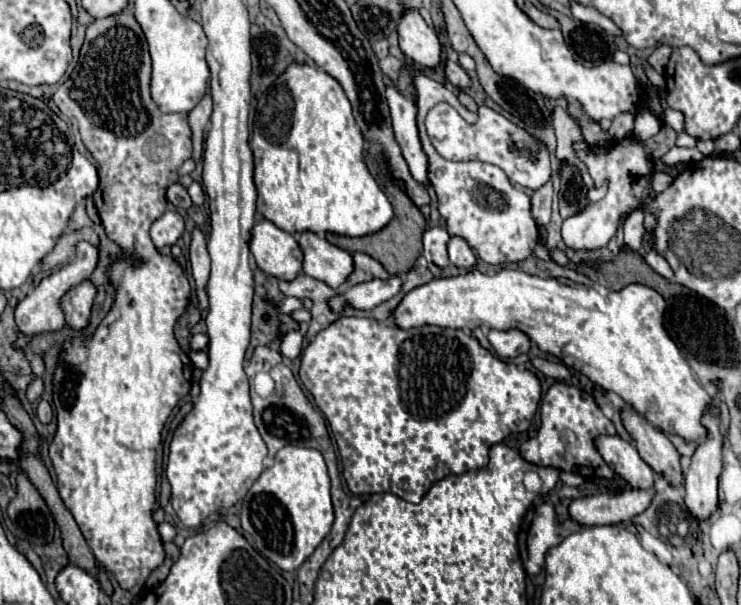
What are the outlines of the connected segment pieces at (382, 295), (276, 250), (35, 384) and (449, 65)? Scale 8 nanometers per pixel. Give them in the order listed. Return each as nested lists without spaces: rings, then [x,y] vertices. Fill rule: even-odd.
[[[391,277],[389,281],[373,279],[367,283],[359,283],[355,287],[349,287],[343,293],[337,293],[335,299],[331,299],[331,303],[327,303],[327,305],[335,313],[341,313],[345,307],[369,311],[369,309],[385,303],[387,299],[391,299],[399,289],[401,289],[399,277]]]
[[[259,219],[251,231],[251,253],[257,267],[277,279],[295,279],[303,273],[303,251],[295,237],[267,219]]]
[[[33,377],[33,381],[27,387],[27,401],[33,405],[35,399],[41,397],[41,393],[43,393],[43,381],[39,377]]]
[[[445,61],[445,77],[447,77],[447,81],[453,85],[453,87],[457,87],[457,89],[465,89],[465,87],[469,87],[469,77],[467,77],[467,73],[457,65],[457,63],[453,63],[453,61]]]

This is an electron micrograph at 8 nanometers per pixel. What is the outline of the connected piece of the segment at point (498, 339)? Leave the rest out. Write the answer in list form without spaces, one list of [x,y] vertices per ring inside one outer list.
[[[511,329],[511,331],[489,331],[487,339],[489,339],[489,343],[495,349],[495,353],[501,359],[513,359],[513,357],[517,357],[521,353],[527,353],[529,347],[531,347],[529,337],[523,335],[517,329]]]

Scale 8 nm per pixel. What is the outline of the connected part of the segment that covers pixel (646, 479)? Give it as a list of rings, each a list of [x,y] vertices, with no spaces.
[[[599,435],[595,437],[595,447],[605,459],[605,463],[627,483],[631,483],[631,487],[653,487],[655,471],[651,471],[651,467],[641,459],[641,455],[631,443],[623,441],[617,435]]]

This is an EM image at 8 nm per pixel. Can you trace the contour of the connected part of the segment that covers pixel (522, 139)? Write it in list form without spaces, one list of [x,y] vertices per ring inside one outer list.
[[[437,103],[429,113],[427,113],[427,119],[425,119],[425,127],[427,127],[427,135],[433,143],[433,147],[437,149],[439,155],[443,155],[445,159],[451,159],[451,161],[485,161],[485,163],[491,163],[491,165],[497,165],[505,171],[505,175],[509,177],[511,183],[515,185],[521,185],[521,187],[529,187],[529,189],[535,189],[539,187],[539,177],[547,177],[549,181],[549,175],[551,175],[551,163],[549,163],[549,151],[547,147],[531,137],[525,129],[517,127],[515,123],[511,123],[509,119],[505,119],[503,115],[499,115],[497,111],[481,105],[479,107],[479,119],[475,123],[467,123],[449,103]]]

